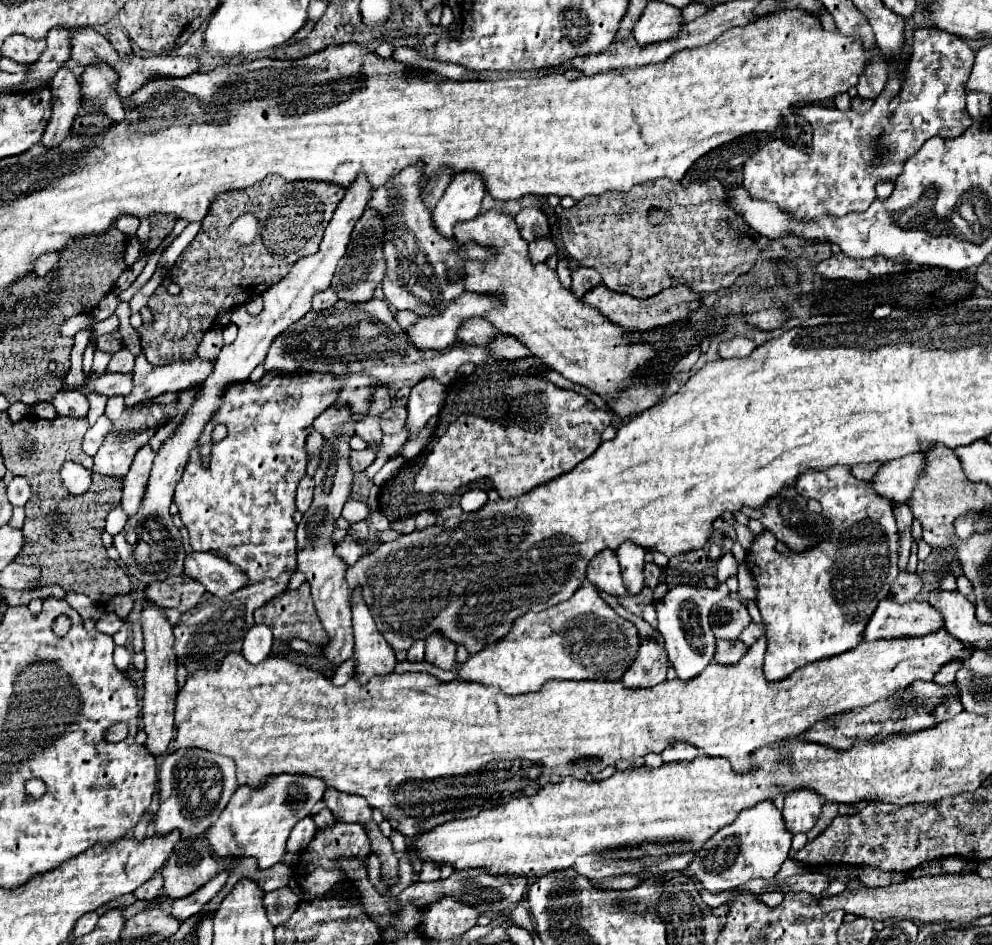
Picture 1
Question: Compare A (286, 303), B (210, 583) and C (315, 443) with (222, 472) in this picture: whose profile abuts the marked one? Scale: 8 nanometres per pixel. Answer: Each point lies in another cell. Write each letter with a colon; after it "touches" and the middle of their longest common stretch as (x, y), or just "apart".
A: touches (216, 407)
B: touches (228, 561)
C: touches (306, 455)

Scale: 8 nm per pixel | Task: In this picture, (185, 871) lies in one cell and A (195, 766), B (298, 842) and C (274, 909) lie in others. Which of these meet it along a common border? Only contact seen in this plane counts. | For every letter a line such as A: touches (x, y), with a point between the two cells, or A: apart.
A: touches (191, 838)
B: apart
C: apart

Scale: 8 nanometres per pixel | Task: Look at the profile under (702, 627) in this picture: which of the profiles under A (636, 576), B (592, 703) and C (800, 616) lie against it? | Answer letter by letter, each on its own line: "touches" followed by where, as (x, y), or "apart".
A: apart
B: touches (697, 675)
C: apart

